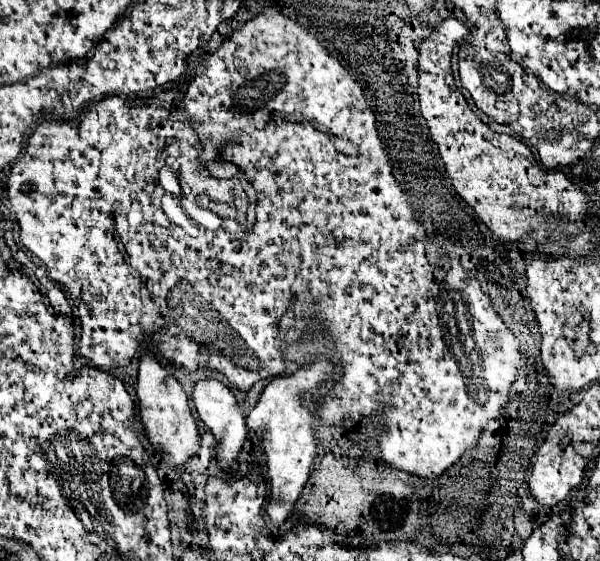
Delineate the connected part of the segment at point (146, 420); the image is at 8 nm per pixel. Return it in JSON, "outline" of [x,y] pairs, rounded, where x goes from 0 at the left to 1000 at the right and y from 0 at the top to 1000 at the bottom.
{"outline":[[[248,622],[235,629],[232,643],[228,708],[232,708],[232,740],[255,797],[265,797],[285,829],[292,832],[305,829],[332,800],[328,750],[318,736],[315,708],[308,704],[302,683],[285,665],[275,661],[275,654],[258,640],[258,633]]]}

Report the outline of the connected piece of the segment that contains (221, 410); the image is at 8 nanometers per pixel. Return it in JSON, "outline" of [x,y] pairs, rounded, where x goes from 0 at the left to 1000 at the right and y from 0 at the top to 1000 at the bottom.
{"outline":[[[335,676],[325,683],[322,690],[322,715],[325,715],[325,725],[328,725],[328,736],[332,736],[332,747],[338,750],[338,758],[358,775],[362,783],[362,818],[368,825],[368,832],[375,836],[392,836],[395,829],[395,815],[398,815],[398,804],[412,783],[412,754],[408,754],[408,743],[405,743],[405,733],[392,711],[392,704],[385,701],[385,693],[378,686],[372,686],[368,679],[362,676]]]}

